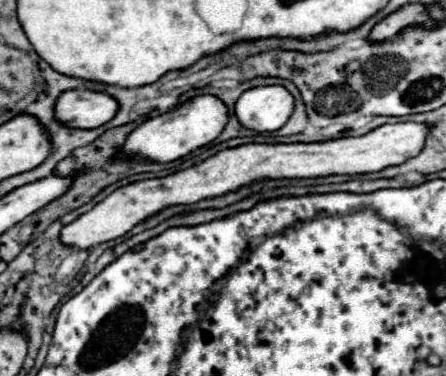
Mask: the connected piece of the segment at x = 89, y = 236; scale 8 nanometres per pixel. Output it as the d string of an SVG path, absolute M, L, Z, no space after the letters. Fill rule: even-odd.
M405 122L385 124L357 138L347 136L311 144L243 144L235 148L225 148L215 156L203 160L201 164L179 170L175 174L163 178L147 178L117 188L103 202L95 204L75 222L67 224L61 230L59 238L61 242L65 242L65 246L87 250L95 244L115 240L127 234L135 224L167 206L195 204L203 198L215 198L225 192L237 190L239 186L251 184L259 178L317 178L329 174L377 172L387 166L397 166L401 162L407 162L409 158L415 158L421 152L421 146L425 146L425 134L429 134L429 126L421 126L421 122Z

